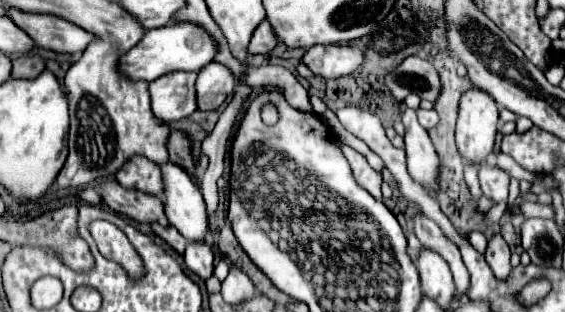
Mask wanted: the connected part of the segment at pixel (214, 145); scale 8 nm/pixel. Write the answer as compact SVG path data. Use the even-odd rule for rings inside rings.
M245 82L237 84L237 94L235 94L233 102L221 114L215 130L201 144L201 152L209 158L209 168L205 170L203 180L201 180L201 192L203 192L209 214L213 214L217 210L217 180L223 174L223 158L227 152L227 140L231 138L233 126L237 122L239 112L243 110L243 104L245 104L249 92L251 90L247 88Z

